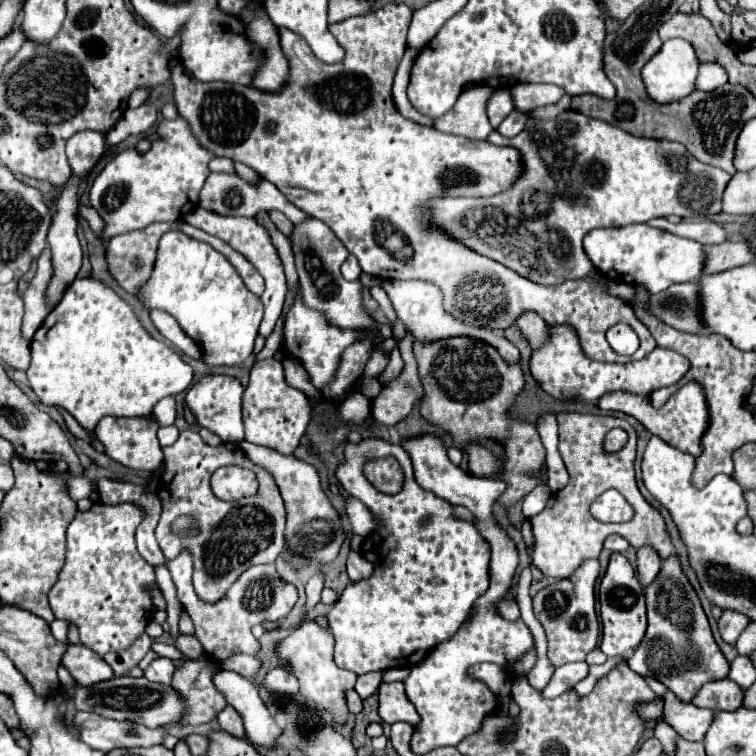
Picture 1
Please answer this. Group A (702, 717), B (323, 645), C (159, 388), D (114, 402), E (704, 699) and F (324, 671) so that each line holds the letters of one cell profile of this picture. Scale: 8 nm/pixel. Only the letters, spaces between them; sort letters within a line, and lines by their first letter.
A
B F
C D
E

